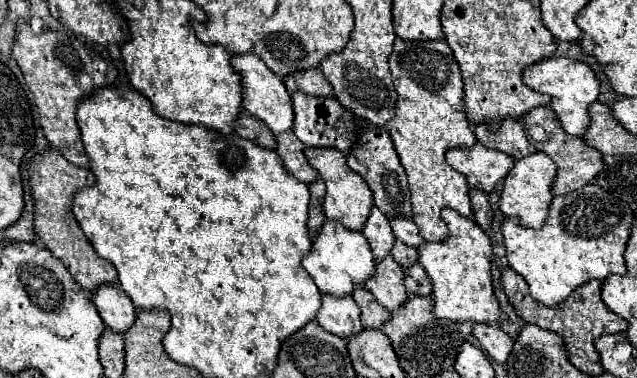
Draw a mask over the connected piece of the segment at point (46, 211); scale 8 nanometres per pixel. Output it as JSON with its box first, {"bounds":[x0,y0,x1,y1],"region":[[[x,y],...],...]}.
{"bounds":[30,150,118,292],"region":[[[48,150],[42,156],[34,158],[30,162],[30,184],[32,184],[32,196],[36,202],[34,208],[34,230],[40,240],[44,240],[46,248],[64,262],[64,266],[70,270],[72,278],[88,292],[98,290],[102,284],[116,284],[118,272],[116,268],[98,258],[92,244],[86,240],[82,228],[76,224],[76,218],[72,214],[72,196],[80,192],[82,188],[90,188],[94,184],[94,174],[88,168],[74,166],[68,162],[62,154],[56,150]]]}

